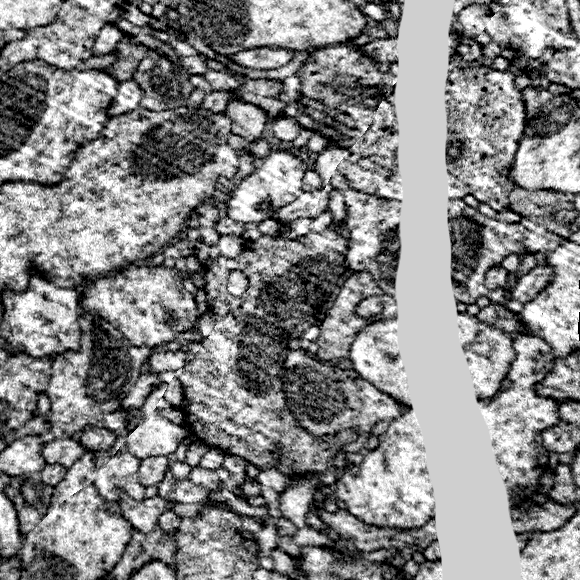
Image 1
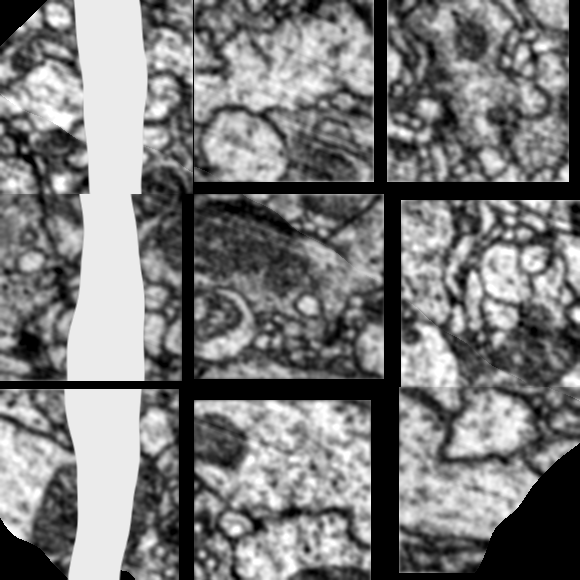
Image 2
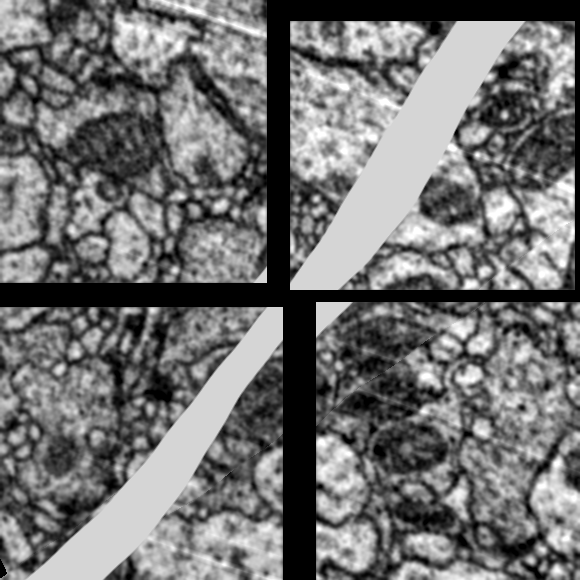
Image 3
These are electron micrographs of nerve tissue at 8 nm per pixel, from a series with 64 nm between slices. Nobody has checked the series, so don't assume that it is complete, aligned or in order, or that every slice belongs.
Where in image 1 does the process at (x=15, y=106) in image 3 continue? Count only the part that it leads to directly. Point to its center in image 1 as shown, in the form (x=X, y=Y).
(x=65, y=453)

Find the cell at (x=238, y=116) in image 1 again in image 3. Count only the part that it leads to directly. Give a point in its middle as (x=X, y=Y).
(x=500, y=208)

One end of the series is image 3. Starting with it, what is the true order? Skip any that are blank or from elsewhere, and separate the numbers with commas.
3, 2, 1

